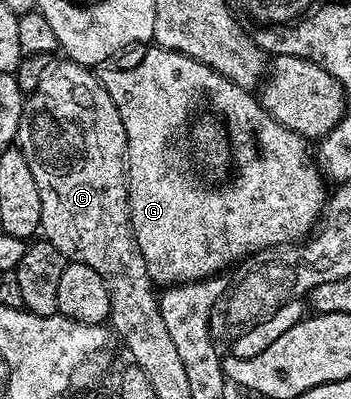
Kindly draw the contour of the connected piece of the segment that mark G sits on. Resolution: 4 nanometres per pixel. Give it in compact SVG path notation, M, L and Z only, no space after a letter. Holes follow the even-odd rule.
M158 45L149 49L153 50L147 51L130 70L109 70L103 74L103 81L123 120L129 179L129 219L153 283L168 288L181 286L185 282L201 282L220 275L228 266L236 267L250 254L308 239L327 201L327 182L311 153L310 143L300 134L276 122L250 91L227 80L227 76L215 72L207 64L178 50L165 50ZM200 102L206 102L215 113L221 114L220 121L227 131L231 162L237 165L237 175L230 186L204 186L193 171L188 152L181 147L181 133L188 128L189 117L196 112Z

